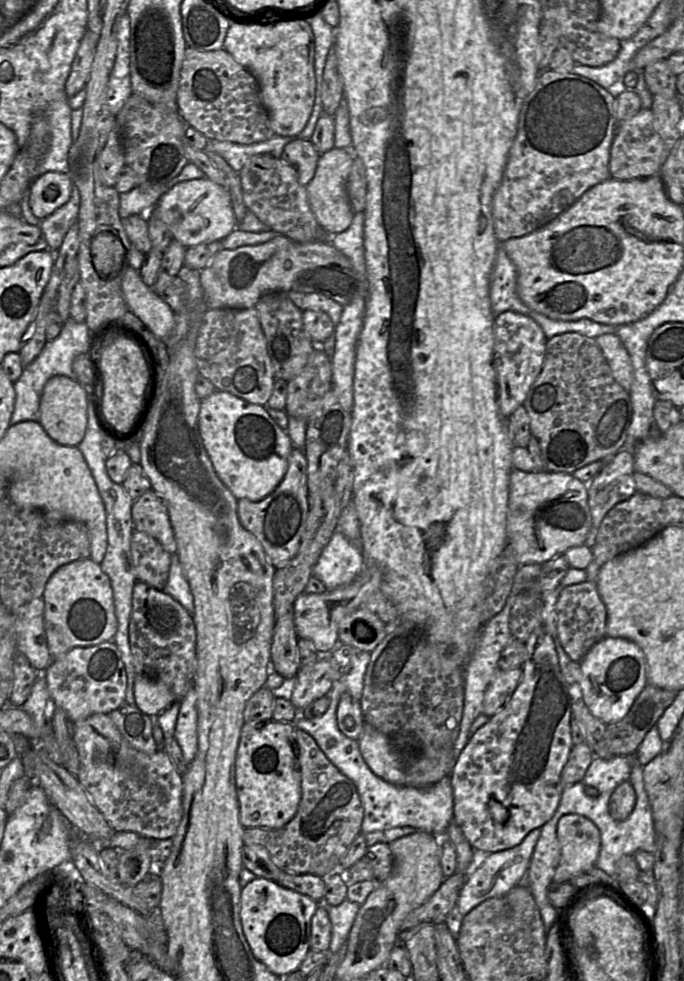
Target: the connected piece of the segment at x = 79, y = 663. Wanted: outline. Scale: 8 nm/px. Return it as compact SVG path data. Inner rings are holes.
M113 641L89 647L75 647L62 657L52 659L42 674L46 680L53 705L64 710L73 723L95 713L108 715L109 712L125 702L126 671L121 652Z

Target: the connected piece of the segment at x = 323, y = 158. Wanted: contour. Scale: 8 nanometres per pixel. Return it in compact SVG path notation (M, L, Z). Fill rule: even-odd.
M333 147L320 155L313 179L306 186L308 200L317 222L328 235L336 235L348 229L354 218L346 184L353 164L354 154L350 149Z

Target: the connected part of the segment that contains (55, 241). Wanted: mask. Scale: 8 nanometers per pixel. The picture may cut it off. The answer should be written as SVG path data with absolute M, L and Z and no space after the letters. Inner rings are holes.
M73 186L70 200L42 220L40 228L48 249L57 253L70 227L78 221L80 194Z

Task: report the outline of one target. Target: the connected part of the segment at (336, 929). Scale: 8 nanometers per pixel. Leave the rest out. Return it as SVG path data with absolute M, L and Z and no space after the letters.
M324 899L320 900L325 906L331 922L331 941L329 951L337 952L347 941L349 932L354 924L361 905L345 899L337 906L328 905Z

